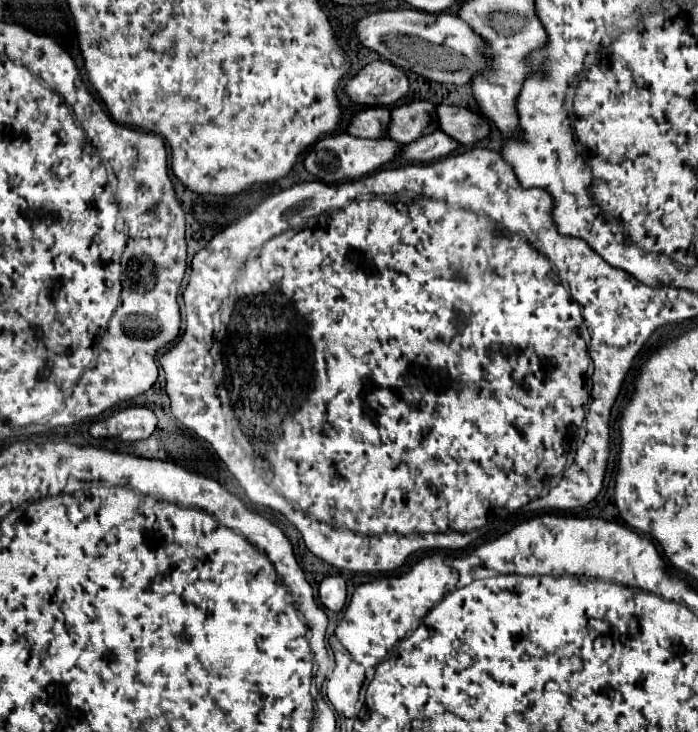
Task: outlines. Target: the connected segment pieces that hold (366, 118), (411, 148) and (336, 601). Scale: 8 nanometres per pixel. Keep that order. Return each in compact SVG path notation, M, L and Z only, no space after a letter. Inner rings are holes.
M368 107L360 111L348 125L348 133L356 137L382 139L390 125L390 109L388 107Z
M434 131L430 135L420 137L414 143L408 143L402 149L402 157L408 161L416 161L416 163L428 163L428 161L442 159L442 157L450 155L458 147L460 147L458 141L454 141L452 137L446 137L446 133Z
M326 577L318 589L320 603L330 611L340 611L346 603L346 583L342 577Z

